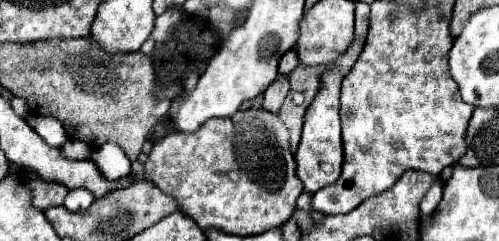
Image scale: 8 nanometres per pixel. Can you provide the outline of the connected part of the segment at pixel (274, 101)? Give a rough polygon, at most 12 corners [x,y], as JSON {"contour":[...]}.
{"contour":[[287,76],[265,90],[263,108],[277,114],[289,94]]}

